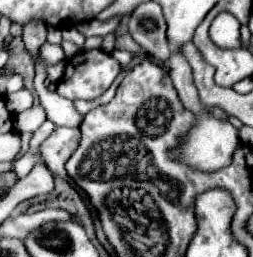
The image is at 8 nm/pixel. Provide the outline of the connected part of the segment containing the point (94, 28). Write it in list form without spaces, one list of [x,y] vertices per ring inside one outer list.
[[[112,17],[112,19],[108,19],[108,21],[98,21],[98,19],[94,19],[94,21],[90,21],[90,23],[82,23],[82,25],[78,25],[78,31],[80,33],[84,33],[86,37],[90,37],[90,35],[108,35],[110,31],[114,31],[118,25],[120,25],[120,21],[122,21],[122,17]]]

